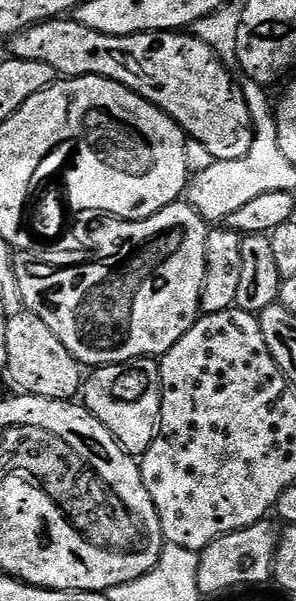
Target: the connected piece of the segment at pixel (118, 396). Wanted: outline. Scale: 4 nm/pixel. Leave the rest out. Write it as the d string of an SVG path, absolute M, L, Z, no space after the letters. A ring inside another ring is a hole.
M137 357L115 365L100 365L84 381L84 404L88 412L120 443L124 452L135 459L141 459L152 447L158 434L158 420L162 406L162 380L160 365L155 358Z

